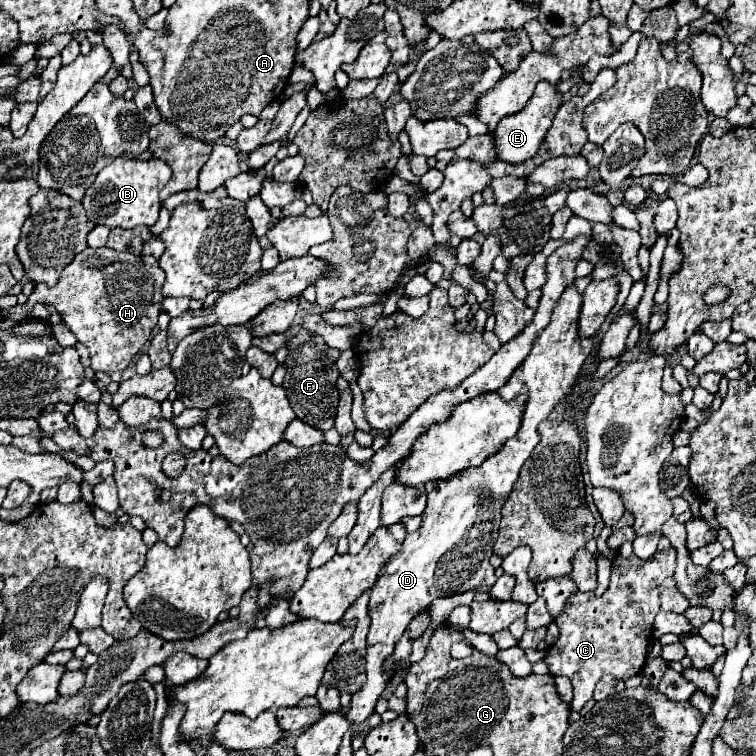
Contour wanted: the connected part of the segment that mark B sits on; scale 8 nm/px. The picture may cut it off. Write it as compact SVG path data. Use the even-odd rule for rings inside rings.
M118 157L116 161L110 161L96 175L96 181L90 185L88 193L84 193L82 205L84 205L90 221L94 221L98 225L106 225L110 229L112 227L132 229L138 225L152 227L158 219L158 209L160 209L158 193L170 177L172 177L172 171L162 159L138 161L138 159Z

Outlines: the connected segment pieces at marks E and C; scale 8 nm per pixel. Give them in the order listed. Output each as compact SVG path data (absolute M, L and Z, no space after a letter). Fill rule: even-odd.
M546 81L538 83L532 99L526 105L526 109L500 119L500 125L496 125L496 129L492 133L496 157L500 157L500 161L508 161L510 165L518 165L518 163L524 163L526 159L534 157L542 139L544 139L544 135L546 135L546 131L550 129L552 119L554 119L560 105L562 105L562 99L556 91L556 85L550 85Z
M672 547L656 551L648 561L636 555L628 559L616 557L612 561L610 587L606 593L602 597L594 597L594 593L576 593L562 615L556 617L560 637L550 645L544 663L552 675L566 675L572 681L574 701L570 707L574 711L580 711L584 703L592 699L592 691L604 675L626 681L642 671L658 611L684 613L690 607L690 601L676 589L674 567L676 551Z

